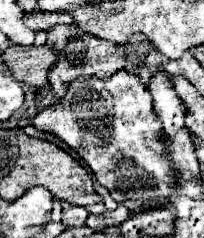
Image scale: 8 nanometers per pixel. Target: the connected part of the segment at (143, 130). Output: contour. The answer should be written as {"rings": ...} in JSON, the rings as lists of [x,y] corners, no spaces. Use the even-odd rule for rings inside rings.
{"rings":[[[120,71],[108,81],[96,77],[76,79],[68,85],[58,105],[46,107],[32,119],[32,125],[50,133],[76,151],[92,169],[98,183],[110,189],[118,203],[166,201],[176,187],[176,169],[168,159],[164,129],[152,109],[152,95],[136,75]]]}

